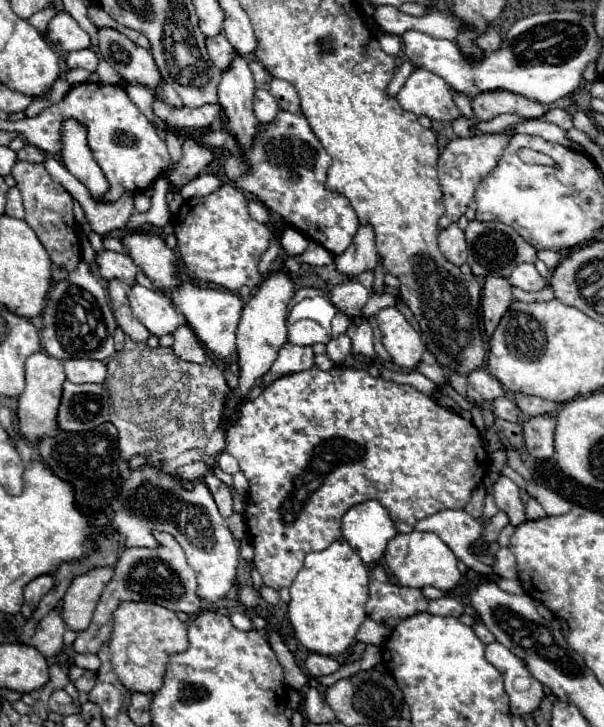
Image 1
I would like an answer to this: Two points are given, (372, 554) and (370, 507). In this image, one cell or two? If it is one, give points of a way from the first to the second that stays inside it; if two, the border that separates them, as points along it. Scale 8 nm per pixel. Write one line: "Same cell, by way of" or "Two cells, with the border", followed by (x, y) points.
Same cell, by way of (376, 551)

